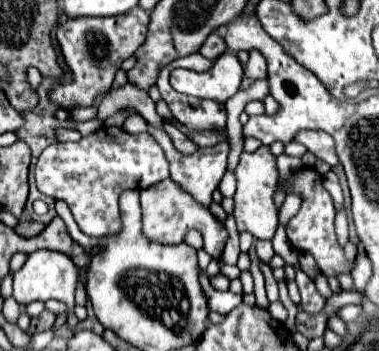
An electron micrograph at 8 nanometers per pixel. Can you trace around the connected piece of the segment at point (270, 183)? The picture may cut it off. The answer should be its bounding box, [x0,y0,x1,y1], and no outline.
[234,145,278,239]

